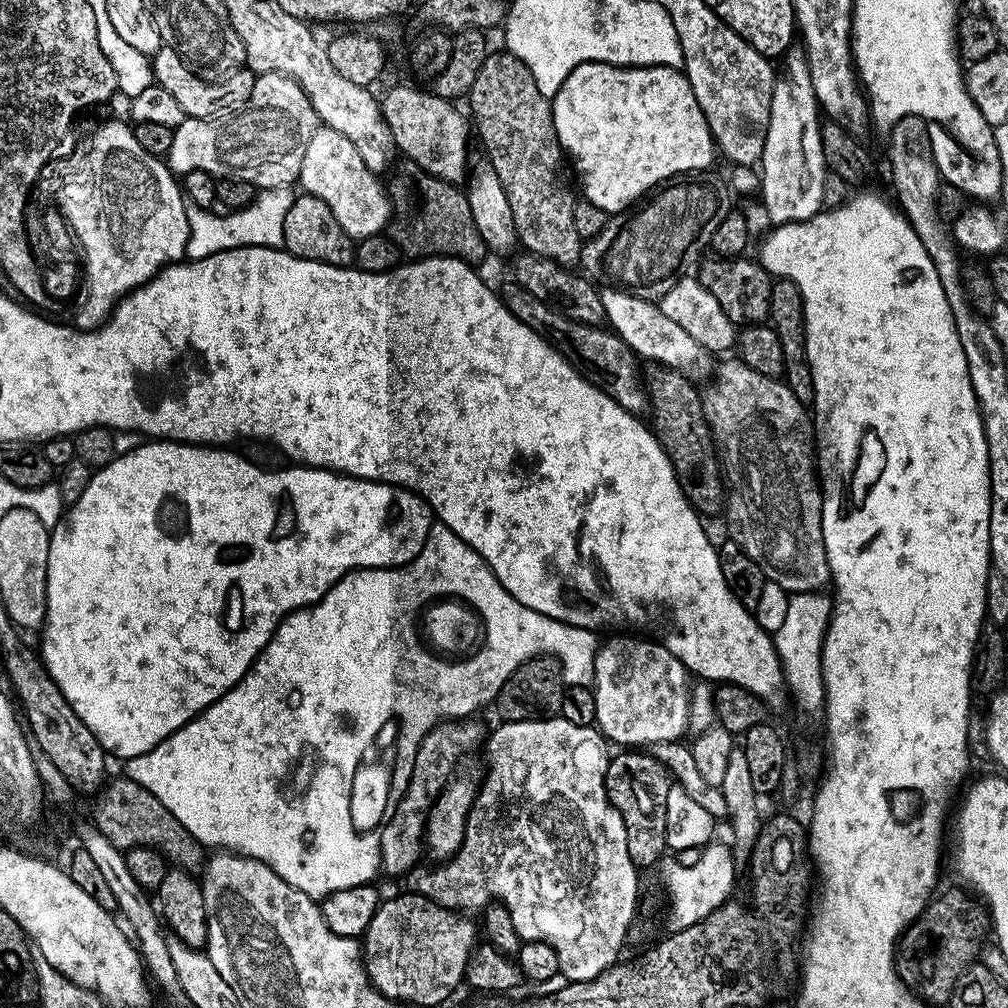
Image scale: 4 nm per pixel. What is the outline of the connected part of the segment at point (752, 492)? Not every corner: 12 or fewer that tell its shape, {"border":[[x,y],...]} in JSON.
{"border":[[740,359],[703,389],[727,535],[827,589],[814,420]]}

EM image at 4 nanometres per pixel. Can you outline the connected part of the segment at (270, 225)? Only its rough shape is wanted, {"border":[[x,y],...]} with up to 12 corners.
{"border":[[293,185],[262,188],[244,208],[185,203],[185,257],[284,247]]}

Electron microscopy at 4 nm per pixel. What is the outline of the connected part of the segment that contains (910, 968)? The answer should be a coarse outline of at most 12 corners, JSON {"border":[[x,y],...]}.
{"border":[[941,891],[898,945],[900,979],[947,1005],[982,952],[985,905]]}

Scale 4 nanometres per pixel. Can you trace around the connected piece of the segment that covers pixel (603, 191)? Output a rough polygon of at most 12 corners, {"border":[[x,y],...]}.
{"border":[[590,62],[550,103],[583,199],[713,167],[681,69]]}

